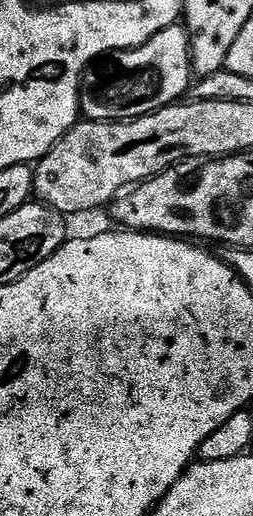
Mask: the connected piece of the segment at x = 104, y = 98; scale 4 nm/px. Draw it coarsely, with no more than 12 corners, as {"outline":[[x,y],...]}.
{"outline":[[188,30],[88,65],[80,111],[127,122],[194,83]]}

